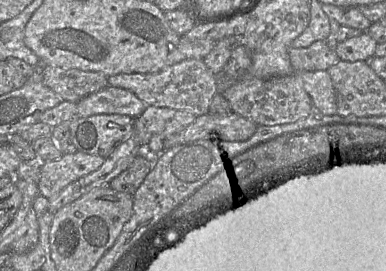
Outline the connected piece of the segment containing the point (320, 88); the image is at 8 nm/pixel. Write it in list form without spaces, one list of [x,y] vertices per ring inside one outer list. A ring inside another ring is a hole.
[[[327,70],[297,72],[313,108],[324,115],[337,114],[336,94]]]

